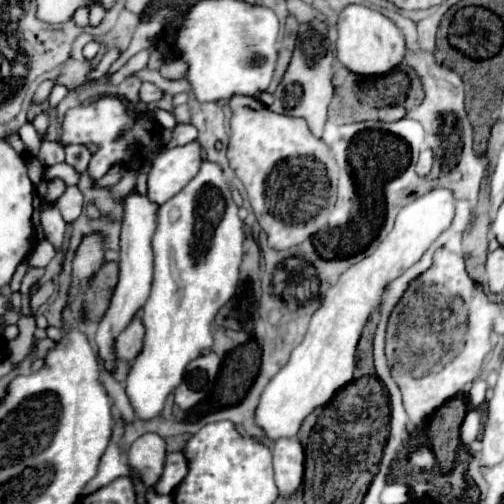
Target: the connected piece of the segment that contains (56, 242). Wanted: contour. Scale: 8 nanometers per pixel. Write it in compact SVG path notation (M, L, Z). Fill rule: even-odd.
M48 208L42 212L42 228L44 228L44 238L60 252L62 242L64 242L66 222L64 222L58 208Z

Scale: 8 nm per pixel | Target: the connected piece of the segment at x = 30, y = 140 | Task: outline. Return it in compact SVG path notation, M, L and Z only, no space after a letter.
M26 122L20 130L20 138L22 138L22 142L24 142L24 146L26 146L26 150L28 150L28 154L32 154L34 158L38 156L38 150L40 150L40 144L42 144L42 140L40 140L40 136L38 136L38 132L34 130L34 126L32 126L32 122Z

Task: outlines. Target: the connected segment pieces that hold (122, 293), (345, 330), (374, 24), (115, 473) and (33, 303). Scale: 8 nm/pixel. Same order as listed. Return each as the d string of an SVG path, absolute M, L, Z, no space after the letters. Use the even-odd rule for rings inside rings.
M132 190L124 198L124 218L122 218L122 234L120 234L120 278L112 296L112 304L108 312L104 314L98 332L96 332L96 344L100 350L100 358L104 360L104 368L112 374L116 372L116 336L134 320L136 312L144 306L148 294L150 294L150 282L152 282L152 248L150 238L154 234L156 226L156 210L158 206L152 204L146 196Z
M430 190L428 194L416 198L414 202L410 202L408 206L404 206L396 218L396 224L392 228L392 232L386 236L386 240L374 250L374 254L370 254L368 258L360 260L358 264L350 266L334 286L328 288L328 292L324 294L324 300L320 304L320 308L314 312L308 332L304 336L304 340L292 350L290 360L284 364L284 368L268 382L268 386L264 388L260 402L256 406L256 424L264 430L264 436L272 442L280 440L280 438L288 438L288 436L296 436L300 430L300 424L304 422L304 418L318 406L324 406L342 386L346 386L352 380L354 374L354 354L356 354L356 344L360 340L362 328L368 320L368 316L378 308L380 298L382 298L382 290L384 286L400 276L404 270L408 270L414 262L418 262L422 258L422 254L428 250L428 246L450 226L452 218L454 218L454 196L450 190Z
M346 6L338 18L338 60L358 76L384 76L396 68L406 52L400 28L386 16L366 6Z
M116 416L114 420L114 432L112 432L112 438L110 438L110 444L100 460L100 466L98 466L98 474L88 482L88 486L84 488L86 494L90 492L96 492L98 488L110 484L114 478L120 478L120 476L132 476L128 466L122 464L122 454L120 454L120 440L124 436L124 420L122 416Z
M44 282L32 296L30 296L30 310L32 310L32 316L36 314L36 310L52 296L54 292L54 284L52 282Z

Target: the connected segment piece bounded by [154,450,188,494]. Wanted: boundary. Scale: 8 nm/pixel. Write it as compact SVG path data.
M182 450L172 452L166 456L166 466L160 482L154 486L160 494L172 494L172 490L184 480L188 474L188 458Z

